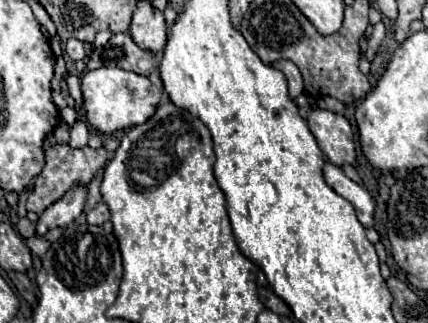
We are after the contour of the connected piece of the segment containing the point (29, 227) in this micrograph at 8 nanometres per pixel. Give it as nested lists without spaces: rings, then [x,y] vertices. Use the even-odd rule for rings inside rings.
[[[22,217],[22,219],[18,221],[18,231],[20,231],[20,235],[22,235],[24,239],[30,239],[30,237],[36,235],[36,225],[34,225],[28,217]]]

